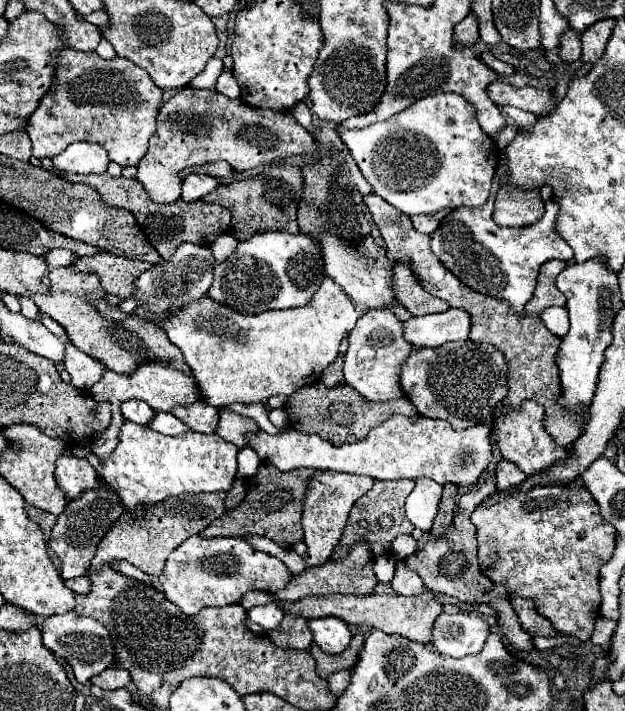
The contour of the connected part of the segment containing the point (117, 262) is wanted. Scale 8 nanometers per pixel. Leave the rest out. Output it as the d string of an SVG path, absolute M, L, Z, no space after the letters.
M98 252L90 258L78 258L74 268L94 270L100 276L100 282L108 290L108 294L114 294L120 298L132 298L134 280L142 272L150 270L150 262L128 260L128 258L108 254L108 252Z

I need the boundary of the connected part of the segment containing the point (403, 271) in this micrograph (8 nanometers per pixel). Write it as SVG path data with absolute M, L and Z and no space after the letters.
M396 262L394 264L394 292L396 292L396 302L408 308L414 316L424 316L424 314L436 314L436 312L446 312L450 306L448 302L428 294L414 272L408 268L406 262Z

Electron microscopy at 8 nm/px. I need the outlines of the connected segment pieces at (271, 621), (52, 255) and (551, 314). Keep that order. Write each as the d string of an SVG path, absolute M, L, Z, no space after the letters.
M266 604L266 606L256 606L256 608L252 608L252 610L248 612L248 618L250 618L254 624L262 626L264 630L276 630L276 628L280 626L282 618L284 618L284 612L282 612L278 606L274 606L274 604Z
M52 250L48 252L46 260L50 262L50 266L68 266L74 260L74 254L70 250Z
M566 307L546 308L542 312L542 322L546 324L548 330L554 332L554 335L564 336L569 330L569 318Z

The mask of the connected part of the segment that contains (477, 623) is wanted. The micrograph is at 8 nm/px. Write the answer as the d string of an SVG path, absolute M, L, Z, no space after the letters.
M478 612L440 614L434 624L432 648L454 658L478 654L486 642L488 632L490 626Z

